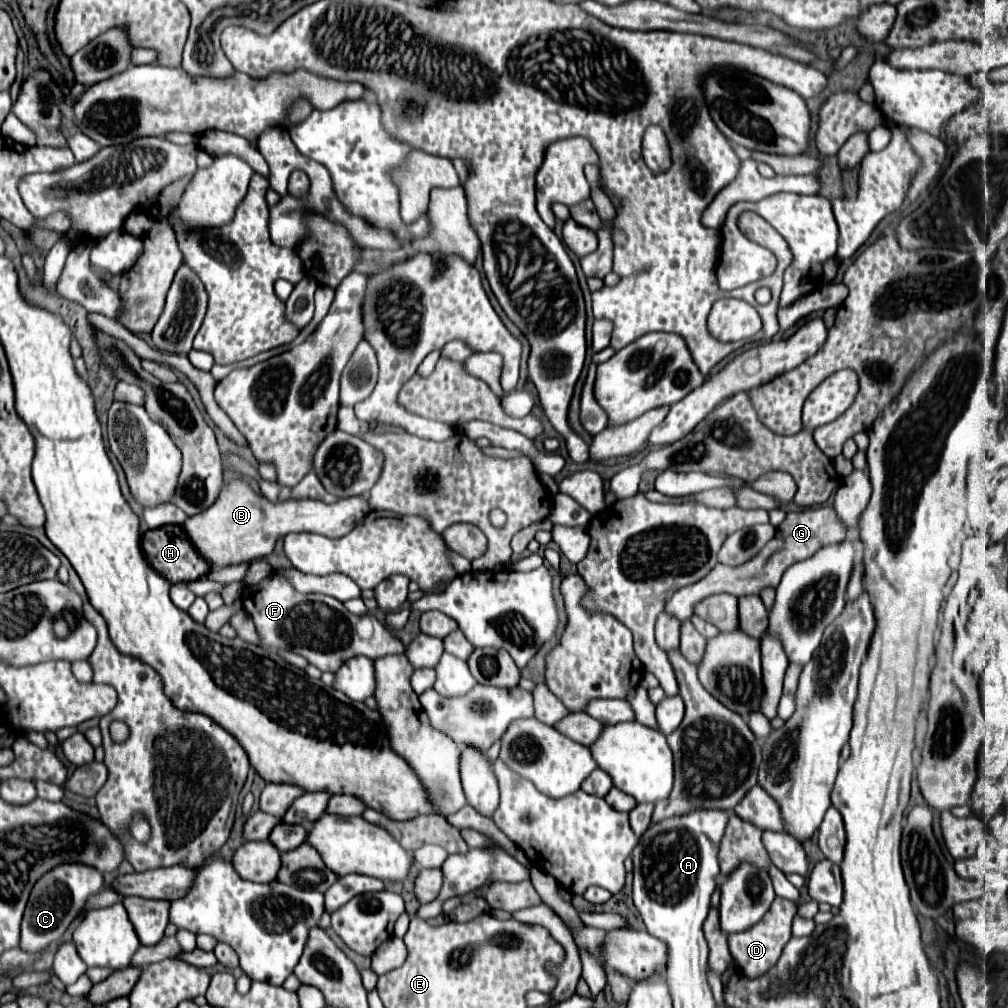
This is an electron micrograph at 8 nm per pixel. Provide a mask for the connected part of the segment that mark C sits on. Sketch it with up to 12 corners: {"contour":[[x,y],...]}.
{"contour":[[63,864],[29,896],[21,944],[41,952],[103,888],[101,872]]}

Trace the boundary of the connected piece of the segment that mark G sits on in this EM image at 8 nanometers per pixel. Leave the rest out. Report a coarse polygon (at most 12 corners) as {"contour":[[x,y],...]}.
{"contour":[[833,506],[787,512],[743,566],[717,564],[677,590],[663,612],[679,622],[713,594],[777,588],[783,572],[847,530]]}

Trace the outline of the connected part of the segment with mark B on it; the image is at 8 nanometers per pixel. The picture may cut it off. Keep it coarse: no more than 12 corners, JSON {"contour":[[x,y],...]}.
{"contour":[[229,478],[183,528],[211,566],[269,556],[289,532],[349,534],[363,496],[271,502]]}

